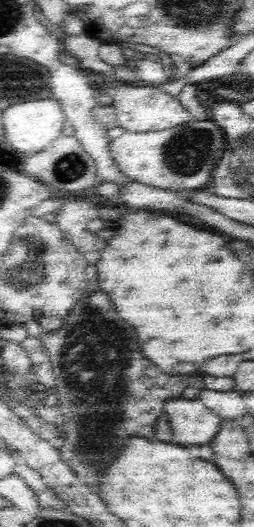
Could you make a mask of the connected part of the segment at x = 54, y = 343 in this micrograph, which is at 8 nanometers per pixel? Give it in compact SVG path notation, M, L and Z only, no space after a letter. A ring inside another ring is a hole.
M100 288L81 296L63 319L61 327L42 333L53 378L59 413L63 413L63 445L59 450L65 462L85 485L99 489L107 463L113 463L131 437L153 441L155 423L171 399L181 397L189 387L189 377L170 376L143 357L137 333L121 321L110 297ZM145 377L145 379L141 379ZM113 417L113 419L111 419ZM95 463L95 465L87 465Z

